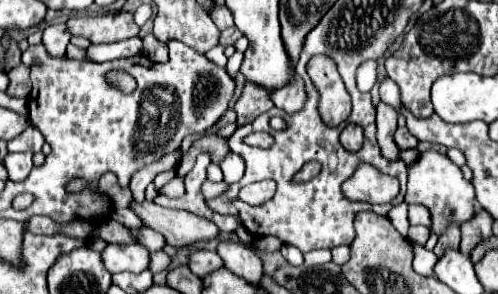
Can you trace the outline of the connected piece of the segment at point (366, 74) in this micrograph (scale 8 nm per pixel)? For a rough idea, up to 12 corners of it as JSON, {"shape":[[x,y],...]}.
{"shape":[[375,61],[357,69],[357,89],[369,91],[375,81]]}

